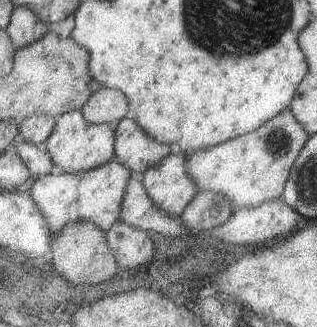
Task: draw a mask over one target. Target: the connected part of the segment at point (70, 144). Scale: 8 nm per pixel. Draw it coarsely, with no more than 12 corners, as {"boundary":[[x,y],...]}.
{"boundary":[[65,113],[45,145],[63,172],[117,160],[117,127]]}

